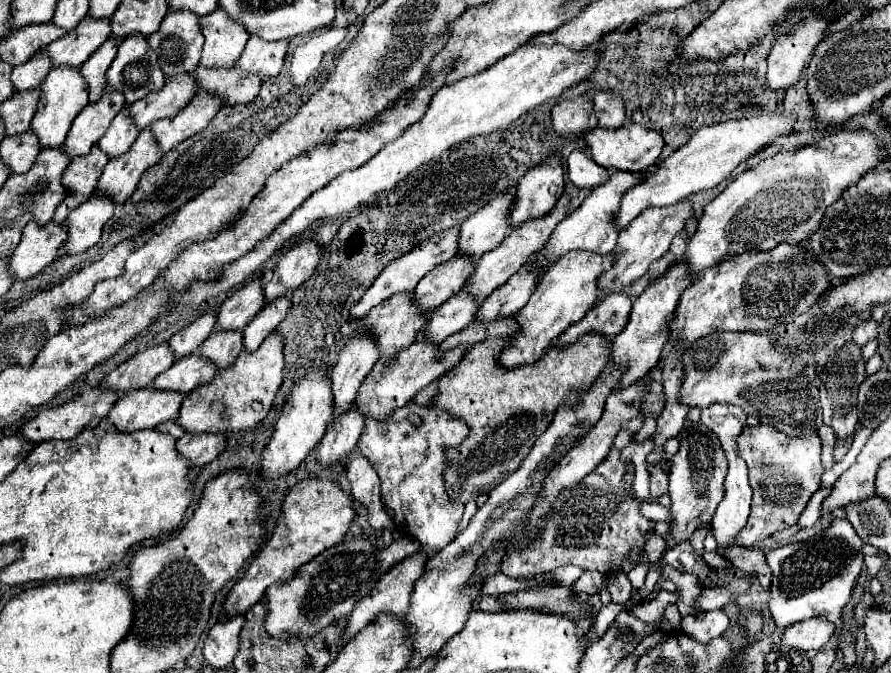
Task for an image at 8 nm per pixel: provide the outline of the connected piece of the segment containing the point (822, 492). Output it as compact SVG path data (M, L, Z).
M820 488L820 490L812 496L812 500L808 502L806 510L802 512L802 516L800 516L800 520L798 520L798 528L810 528L810 526L814 526L814 524L820 520L822 502L830 496L830 490L832 490L832 488Z

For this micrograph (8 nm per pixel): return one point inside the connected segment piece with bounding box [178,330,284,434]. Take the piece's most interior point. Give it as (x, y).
(239, 397)

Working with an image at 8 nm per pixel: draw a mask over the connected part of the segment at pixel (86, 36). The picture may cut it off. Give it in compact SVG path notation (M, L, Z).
M86 16L80 26L54 40L46 48L46 54L54 66L80 66L102 46L102 42L106 42L106 38L110 38L110 22L94 22L94 18Z

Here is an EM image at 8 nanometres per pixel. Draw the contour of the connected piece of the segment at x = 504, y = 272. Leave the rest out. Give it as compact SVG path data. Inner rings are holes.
M564 194L560 200L558 200L558 206L546 214L546 218L534 218L534 222L524 222L522 226L518 226L518 230L512 230L498 248L482 254L478 260L476 260L476 270L474 274L470 276L470 280L466 282L466 288L468 292L478 300L482 302L482 298L490 296L492 290L496 290L498 286L502 286L514 272L520 270L520 266L534 254L542 248L542 242L546 242L546 238L550 238L550 234L554 232L554 226L558 226L558 222L562 222L562 218L568 216L568 204L570 204L570 198Z

